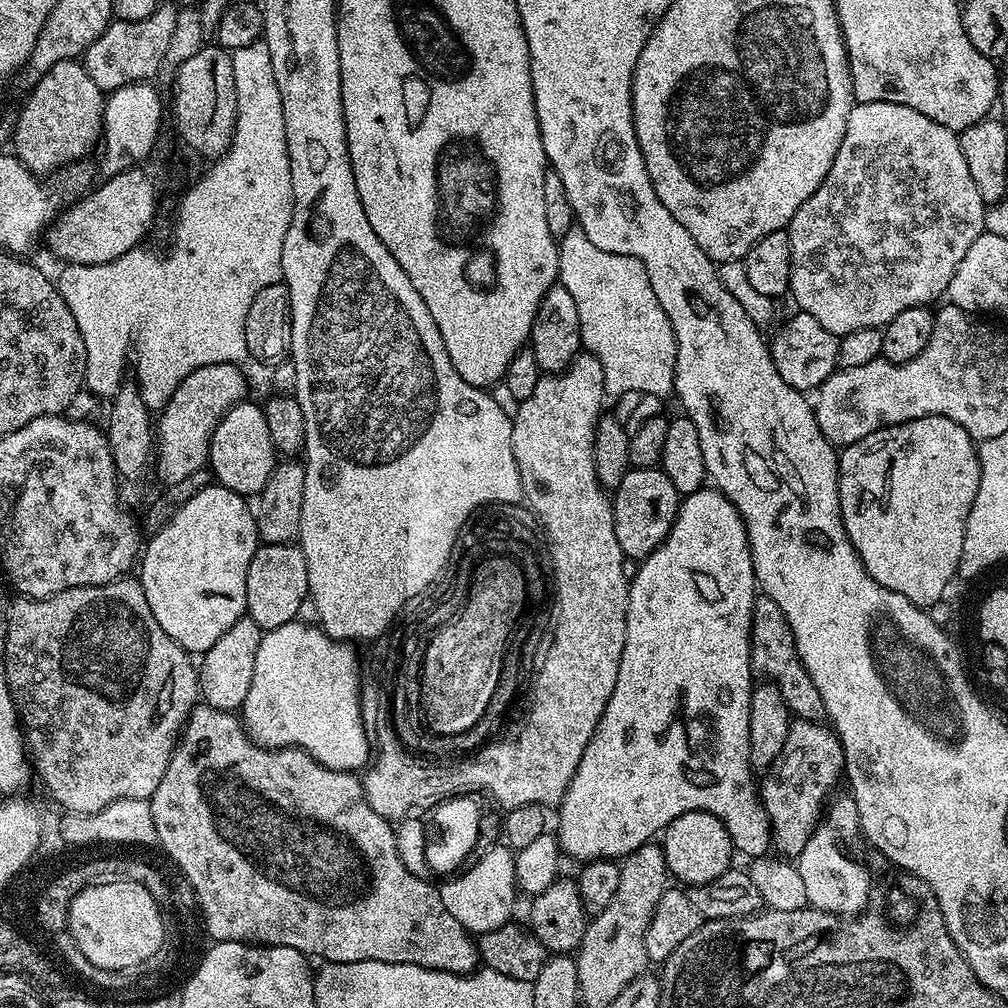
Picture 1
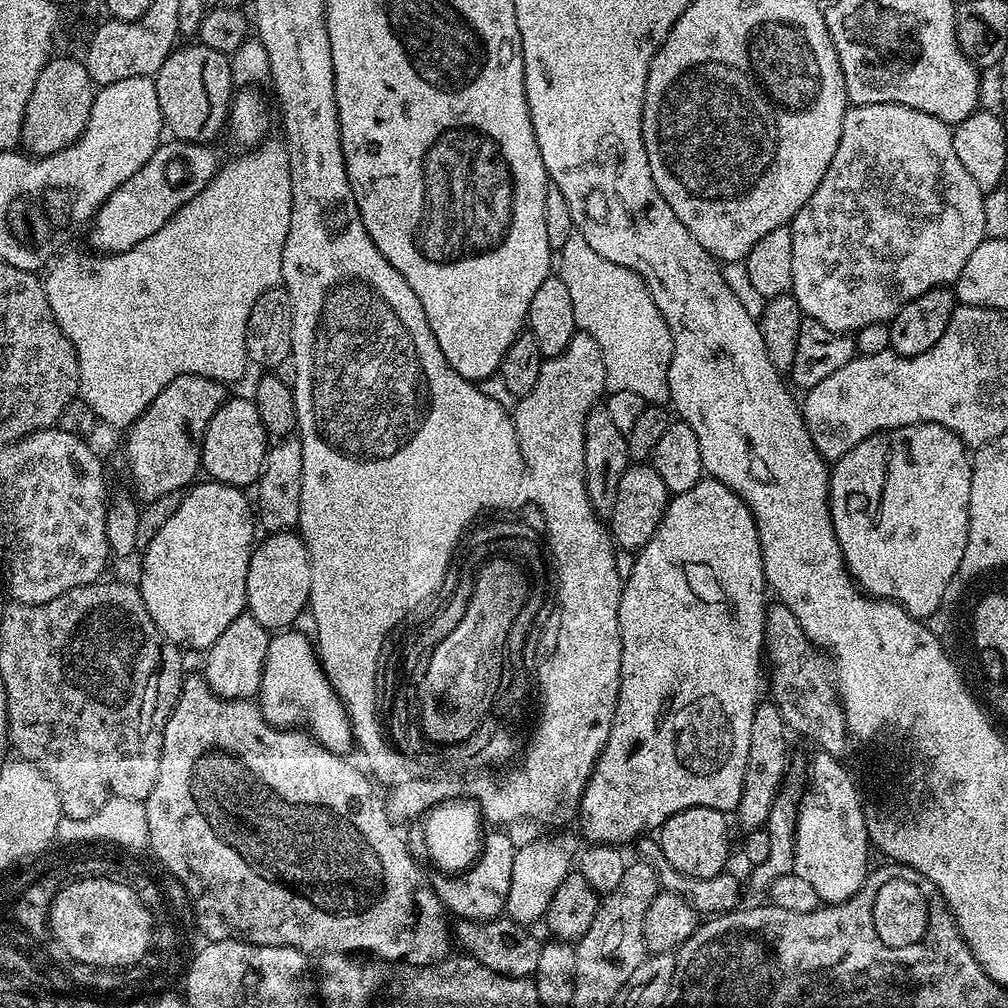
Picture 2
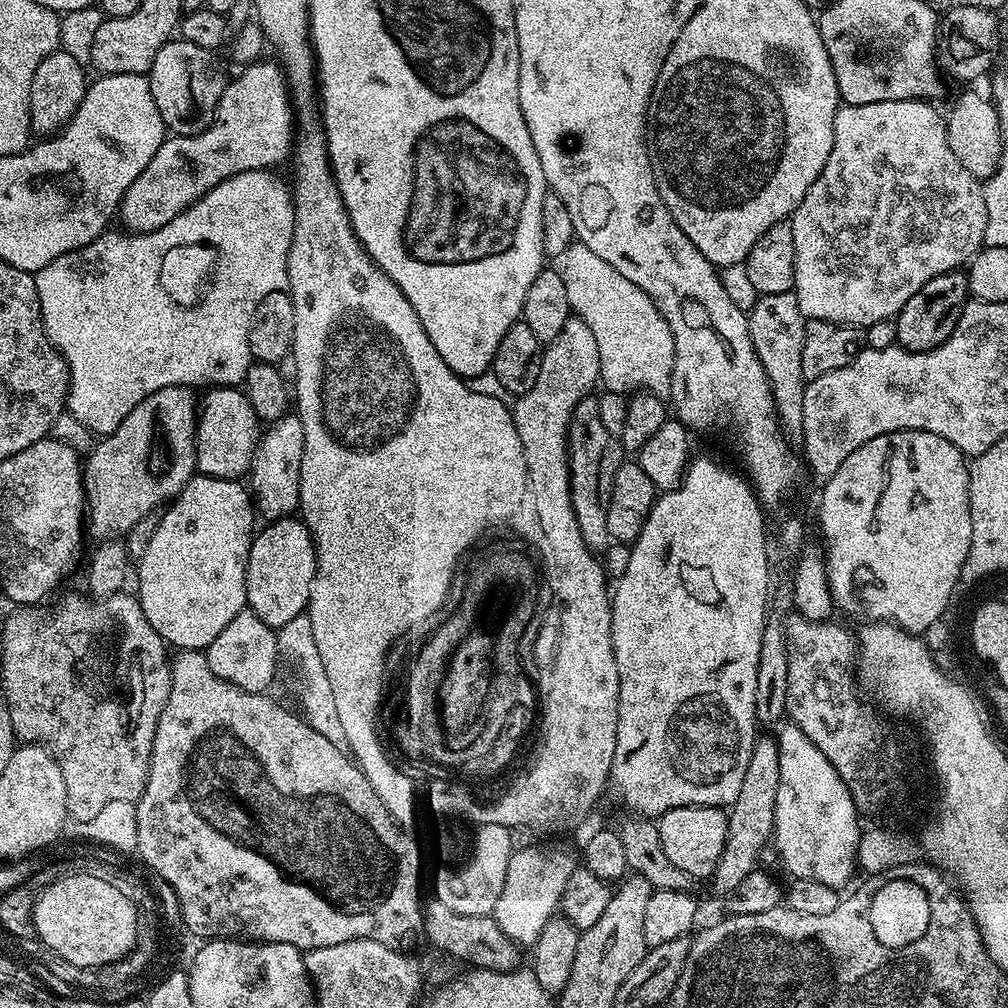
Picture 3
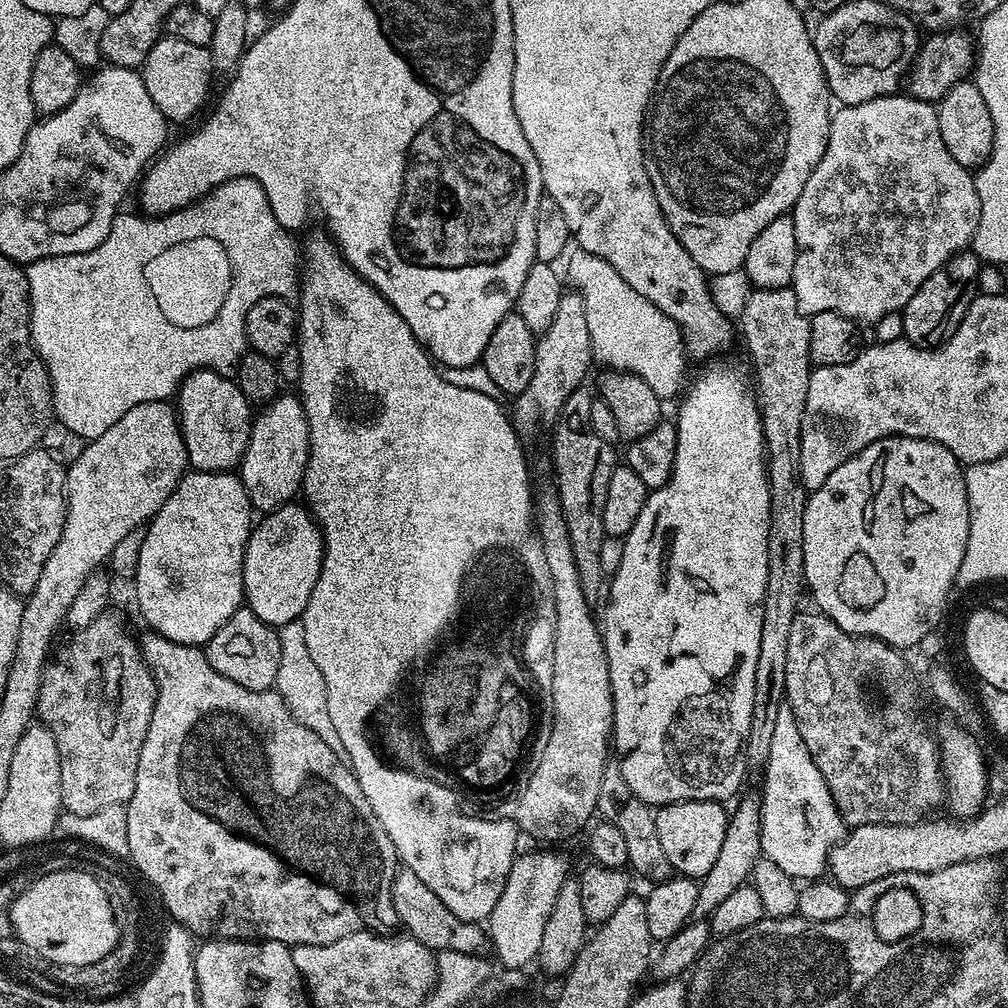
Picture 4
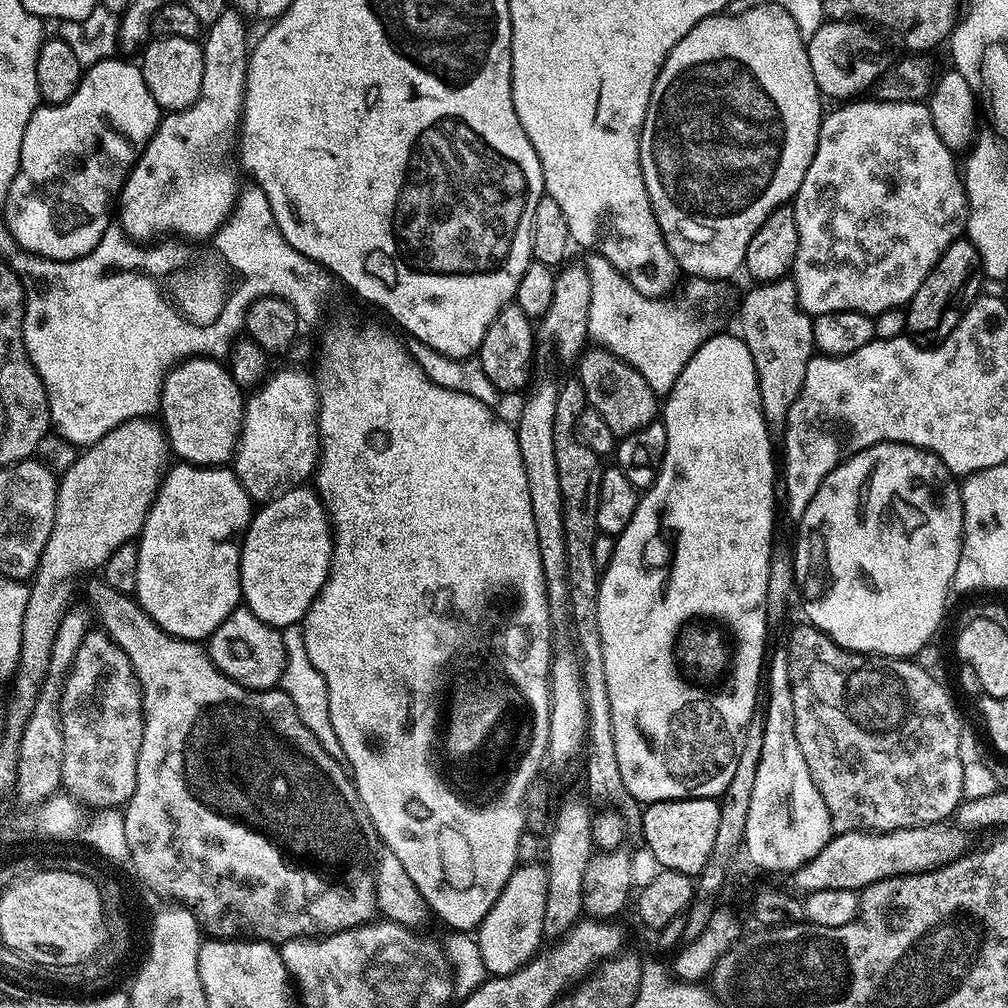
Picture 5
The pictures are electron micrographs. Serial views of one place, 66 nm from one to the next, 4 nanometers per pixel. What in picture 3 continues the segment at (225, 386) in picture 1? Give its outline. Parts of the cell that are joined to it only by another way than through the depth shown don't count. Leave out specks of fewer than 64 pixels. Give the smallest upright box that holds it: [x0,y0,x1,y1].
[82,384,198,538]

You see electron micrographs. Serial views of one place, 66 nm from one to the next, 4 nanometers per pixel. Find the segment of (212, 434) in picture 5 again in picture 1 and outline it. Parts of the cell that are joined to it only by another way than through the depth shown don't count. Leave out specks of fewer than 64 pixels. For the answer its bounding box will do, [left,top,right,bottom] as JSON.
[208,403,278,498]

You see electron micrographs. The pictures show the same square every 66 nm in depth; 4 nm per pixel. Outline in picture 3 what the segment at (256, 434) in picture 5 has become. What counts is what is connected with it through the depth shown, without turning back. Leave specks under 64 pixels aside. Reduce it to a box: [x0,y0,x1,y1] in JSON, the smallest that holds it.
[250,414,302,521]

